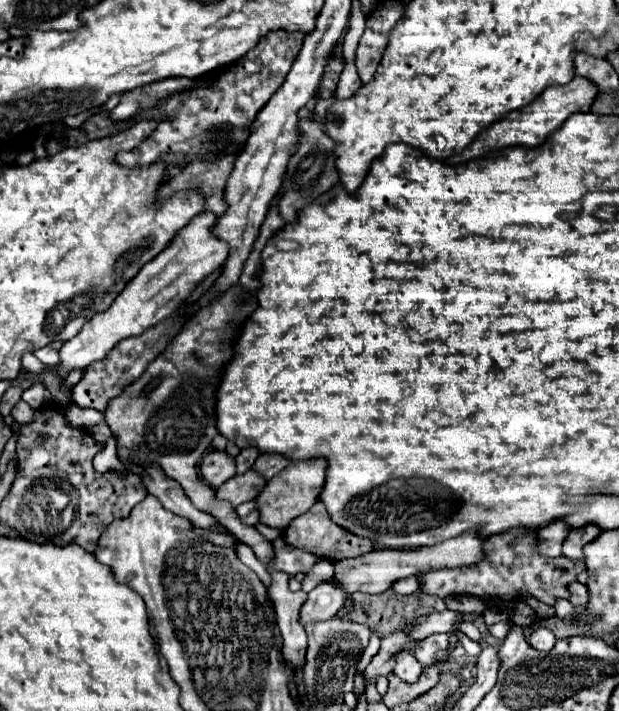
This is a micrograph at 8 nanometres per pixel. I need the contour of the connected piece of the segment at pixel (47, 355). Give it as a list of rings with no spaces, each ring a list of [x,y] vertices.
[[[42,347],[42,349],[34,351],[34,355],[36,355],[42,363],[46,363],[46,365],[50,365],[50,367],[56,367],[56,365],[60,363],[60,355],[58,355],[58,351],[54,351],[52,347]]]

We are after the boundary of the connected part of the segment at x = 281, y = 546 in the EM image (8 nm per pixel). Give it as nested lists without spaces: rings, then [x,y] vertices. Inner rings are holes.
[[[284,539],[274,541],[274,551],[276,551],[276,559],[274,559],[272,567],[280,569],[292,577],[296,573],[308,573],[314,567],[314,563],[318,561],[316,555],[310,555],[308,551],[302,551],[302,549],[294,549]]]

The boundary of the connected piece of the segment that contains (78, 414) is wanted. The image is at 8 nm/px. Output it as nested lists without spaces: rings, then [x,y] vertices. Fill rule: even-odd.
[[[75,405],[65,409],[65,415],[73,427],[90,429],[98,424],[103,418],[103,413],[92,408],[79,408]]]

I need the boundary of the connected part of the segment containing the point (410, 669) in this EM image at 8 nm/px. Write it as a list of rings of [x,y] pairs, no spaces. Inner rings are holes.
[[[402,649],[402,651],[398,653],[394,673],[396,673],[400,679],[404,679],[406,683],[414,683],[414,681],[418,681],[420,673],[422,673],[422,665],[420,665],[420,661],[416,659],[414,651],[410,651],[410,649]]]

